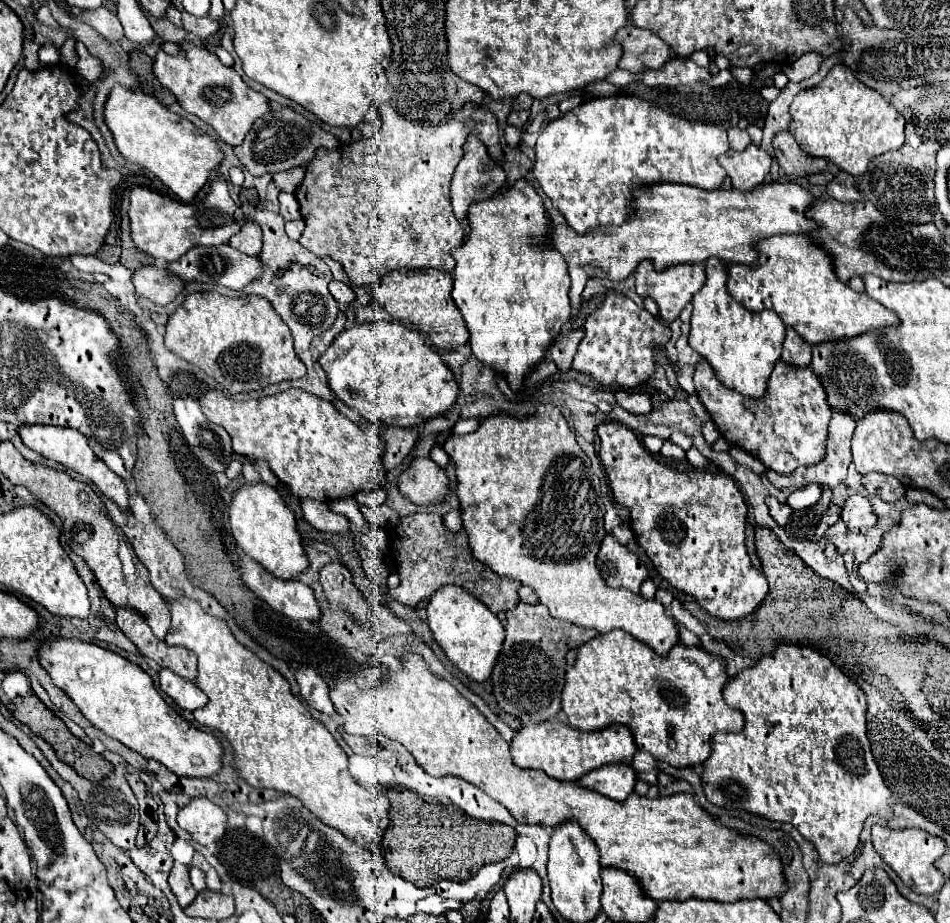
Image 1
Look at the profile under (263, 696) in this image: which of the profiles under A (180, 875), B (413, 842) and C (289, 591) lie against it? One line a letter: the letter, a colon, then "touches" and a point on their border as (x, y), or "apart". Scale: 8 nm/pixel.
A: apart
B: touches (388, 815)
C: apart

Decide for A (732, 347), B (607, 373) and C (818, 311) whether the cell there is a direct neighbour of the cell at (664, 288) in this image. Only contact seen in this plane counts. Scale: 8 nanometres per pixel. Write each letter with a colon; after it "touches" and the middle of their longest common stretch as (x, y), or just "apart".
A: touches (703, 283)
B: touches (662, 320)
C: apart

